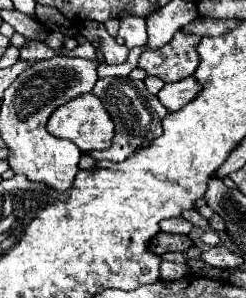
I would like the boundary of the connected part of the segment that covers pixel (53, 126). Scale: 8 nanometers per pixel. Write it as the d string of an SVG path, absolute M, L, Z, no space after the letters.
M88 93L88 95L80 95L68 101L66 105L58 107L48 121L48 131L54 137L70 139L72 143L80 147L82 153L88 153L88 151L104 151L110 147L112 137L114 137L114 123L110 121L110 115L106 113L102 101L96 95Z

